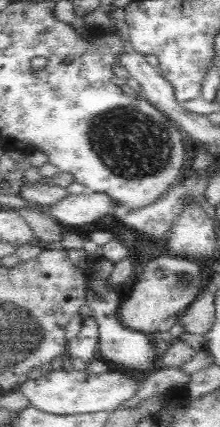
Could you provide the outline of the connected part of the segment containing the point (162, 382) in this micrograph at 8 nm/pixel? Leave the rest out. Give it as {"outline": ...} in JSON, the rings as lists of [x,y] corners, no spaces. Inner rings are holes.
{"outline":[[[160,369],[154,371],[144,378],[142,388],[138,394],[130,400],[126,400],[121,408],[137,406],[142,400],[154,397],[155,395],[167,394],[173,389],[179,389],[186,386],[191,379],[192,374],[187,374],[183,370]]]}

